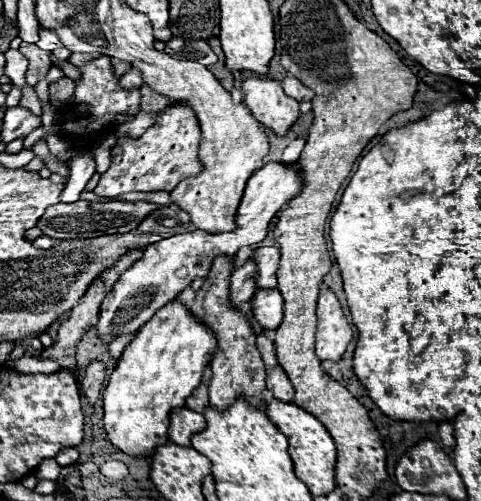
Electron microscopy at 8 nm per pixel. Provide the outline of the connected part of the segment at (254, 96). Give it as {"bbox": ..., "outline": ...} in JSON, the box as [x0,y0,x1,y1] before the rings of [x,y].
{"bbox":[243,77,299,135],"outline":[[[251,77],[243,81],[245,105],[253,117],[275,135],[285,135],[299,119],[299,101],[283,93],[279,81],[267,77]]]}

